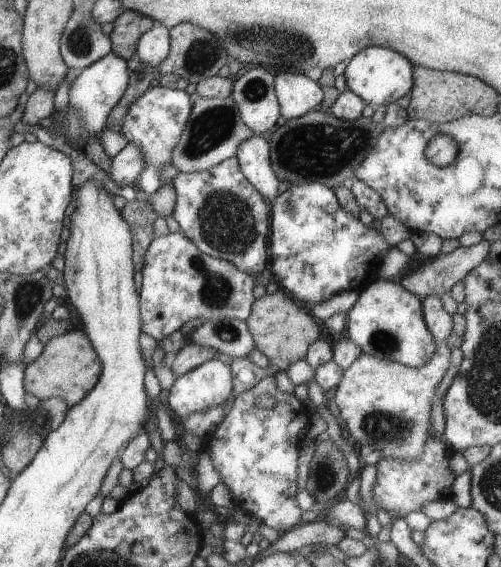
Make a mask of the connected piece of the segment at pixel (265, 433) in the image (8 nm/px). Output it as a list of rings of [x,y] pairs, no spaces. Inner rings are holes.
[[[266,376],[252,389],[236,395],[232,409],[201,442],[199,451],[210,452],[220,482],[230,491],[243,518],[249,514],[257,516],[280,533],[301,524],[303,510],[295,499],[296,460],[310,414],[293,393],[282,393],[276,388],[274,376]],[[263,394],[274,398],[274,406],[263,408],[254,403]]]

